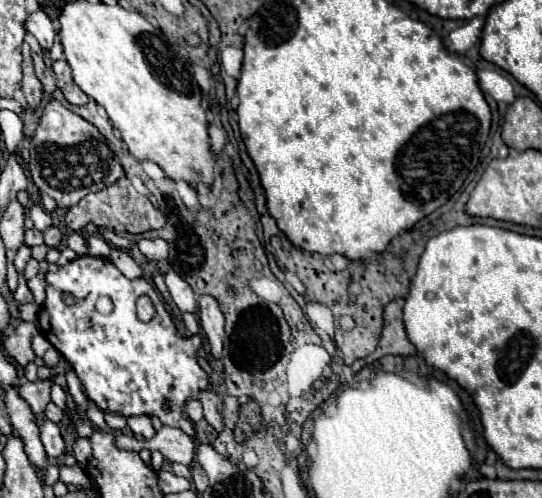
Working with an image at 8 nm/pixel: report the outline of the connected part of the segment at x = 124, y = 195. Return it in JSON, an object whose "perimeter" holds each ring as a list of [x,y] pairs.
{"perimeter":[[[126,177],[120,179],[118,183],[110,185],[104,191],[86,195],[76,207],[70,207],[66,217],[74,217],[74,231],[82,229],[86,223],[94,223],[96,227],[106,227],[112,231],[144,233],[150,229],[160,229],[166,223],[166,219],[162,219],[162,213],[152,205],[152,201],[148,197],[140,195]]]}

